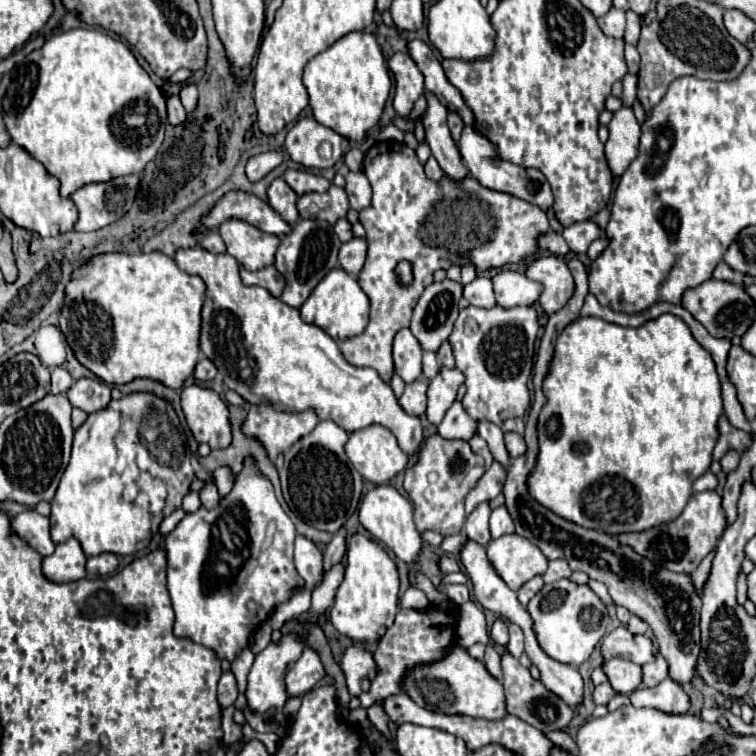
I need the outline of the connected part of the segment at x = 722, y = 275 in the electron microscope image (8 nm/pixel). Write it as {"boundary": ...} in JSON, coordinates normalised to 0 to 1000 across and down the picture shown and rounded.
{"boundary":[[[951,347],[951,349],[948,349],[948,354],[946,354],[943,365],[946,365],[946,368],[951,368],[951,370],[964,370],[964,373],[978,373],[978,370],[980,370],[980,368],[978,368],[978,362],[975,362],[972,357],[967,357],[959,347]]]}

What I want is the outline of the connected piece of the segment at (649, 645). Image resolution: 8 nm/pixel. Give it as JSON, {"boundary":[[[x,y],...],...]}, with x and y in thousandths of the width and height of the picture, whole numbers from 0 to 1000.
{"boundary":[[[819,828],[811,836],[806,836],[798,844],[798,868],[800,870],[827,870],[840,878],[856,878],[861,870],[866,870],[869,860],[864,854],[864,847],[853,839],[837,839],[829,833],[829,828]]]}

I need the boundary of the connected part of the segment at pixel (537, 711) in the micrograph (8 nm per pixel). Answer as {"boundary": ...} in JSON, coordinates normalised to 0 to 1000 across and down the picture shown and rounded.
{"boundary":[[[665,862],[663,868],[663,886],[665,886],[665,897],[663,905],[668,910],[668,923],[671,923],[671,942],[694,952],[697,958],[708,960],[716,968],[726,968],[726,966],[747,966],[747,960],[755,955],[758,950],[758,939],[734,918],[729,918],[713,899],[705,899],[700,892],[700,884],[689,881],[684,870],[676,870],[676,862]]]}

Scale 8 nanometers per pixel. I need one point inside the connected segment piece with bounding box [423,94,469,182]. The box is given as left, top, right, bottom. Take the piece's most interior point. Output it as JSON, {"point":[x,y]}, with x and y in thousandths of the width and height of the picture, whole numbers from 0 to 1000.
{"point":[589,200]}

